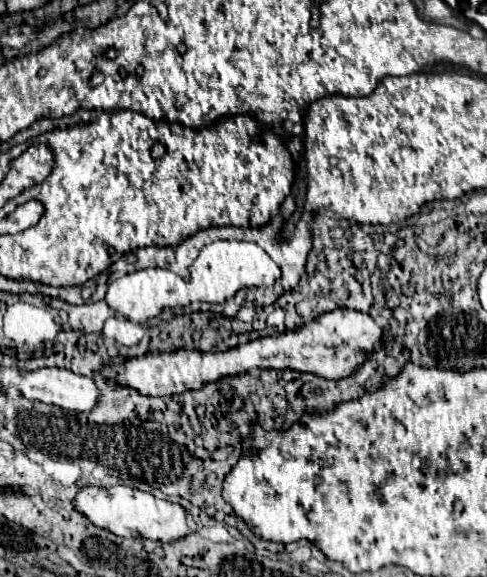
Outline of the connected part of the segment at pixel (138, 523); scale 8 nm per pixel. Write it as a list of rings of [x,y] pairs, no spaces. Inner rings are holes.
[[[87,486],[79,490],[79,494],[75,496],[75,508],[81,514],[85,514],[95,526],[101,526],[125,538],[141,536],[159,542],[177,542],[193,532],[189,528],[189,514],[185,512],[183,506],[167,500],[159,500],[153,494],[141,492],[131,486],[111,486],[111,488]]]

